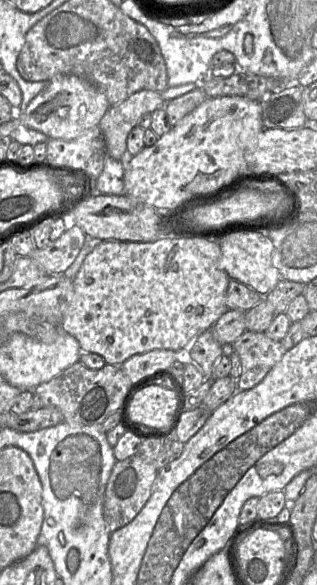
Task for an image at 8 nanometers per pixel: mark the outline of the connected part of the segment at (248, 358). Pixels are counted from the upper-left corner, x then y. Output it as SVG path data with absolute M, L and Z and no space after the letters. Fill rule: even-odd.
M246 330L232 344L241 360L237 390L245 391L259 384L286 353L281 341L269 338L265 332Z

